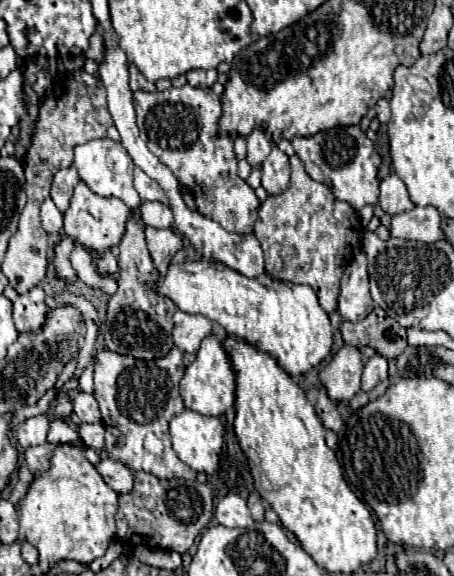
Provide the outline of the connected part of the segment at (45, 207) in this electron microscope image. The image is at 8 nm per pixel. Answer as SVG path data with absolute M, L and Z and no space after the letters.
M46 199L42 203L40 217L42 217L42 225L48 233L60 233L62 231L62 213L58 211L58 207L54 205L52 199Z

